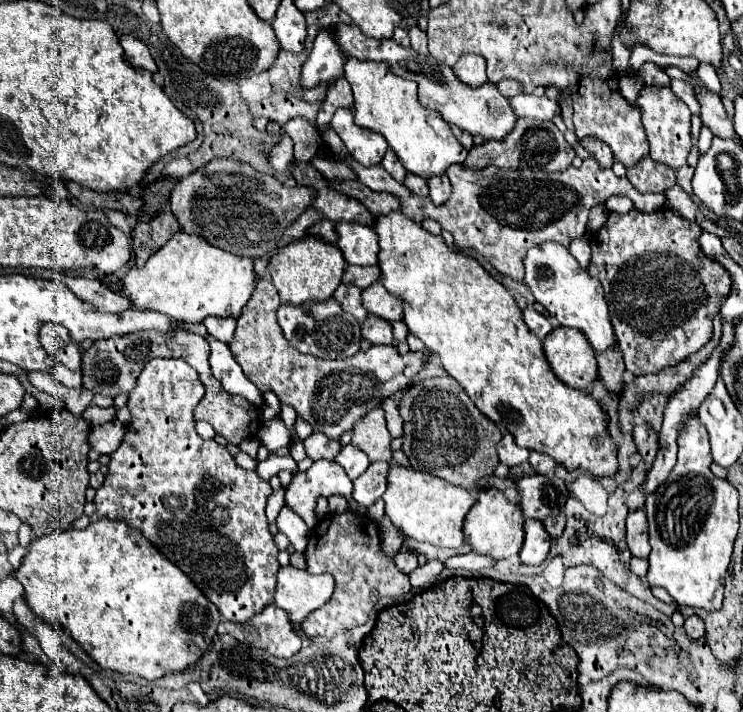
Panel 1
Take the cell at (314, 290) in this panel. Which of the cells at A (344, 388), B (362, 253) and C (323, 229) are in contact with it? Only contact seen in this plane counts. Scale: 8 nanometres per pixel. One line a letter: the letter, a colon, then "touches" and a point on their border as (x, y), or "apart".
A: touches (273, 284)
B: touches (342, 252)
C: touches (321, 237)

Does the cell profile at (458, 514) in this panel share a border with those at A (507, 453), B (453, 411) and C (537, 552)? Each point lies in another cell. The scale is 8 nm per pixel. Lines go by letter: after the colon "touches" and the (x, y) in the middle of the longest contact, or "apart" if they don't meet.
A: apart
B: touches (443, 478)
C: apart

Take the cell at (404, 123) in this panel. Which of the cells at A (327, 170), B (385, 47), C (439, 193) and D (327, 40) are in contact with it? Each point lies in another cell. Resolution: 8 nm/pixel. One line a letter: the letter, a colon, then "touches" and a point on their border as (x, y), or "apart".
A: apart
B: touches (404, 78)
C: touches (437, 175)
D: touches (342, 66)

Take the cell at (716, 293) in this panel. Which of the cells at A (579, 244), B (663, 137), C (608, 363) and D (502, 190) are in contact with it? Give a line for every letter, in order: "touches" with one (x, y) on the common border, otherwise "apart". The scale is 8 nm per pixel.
A: touches (591, 252)
B: apart
C: touches (622, 358)
D: touches (647, 211)

